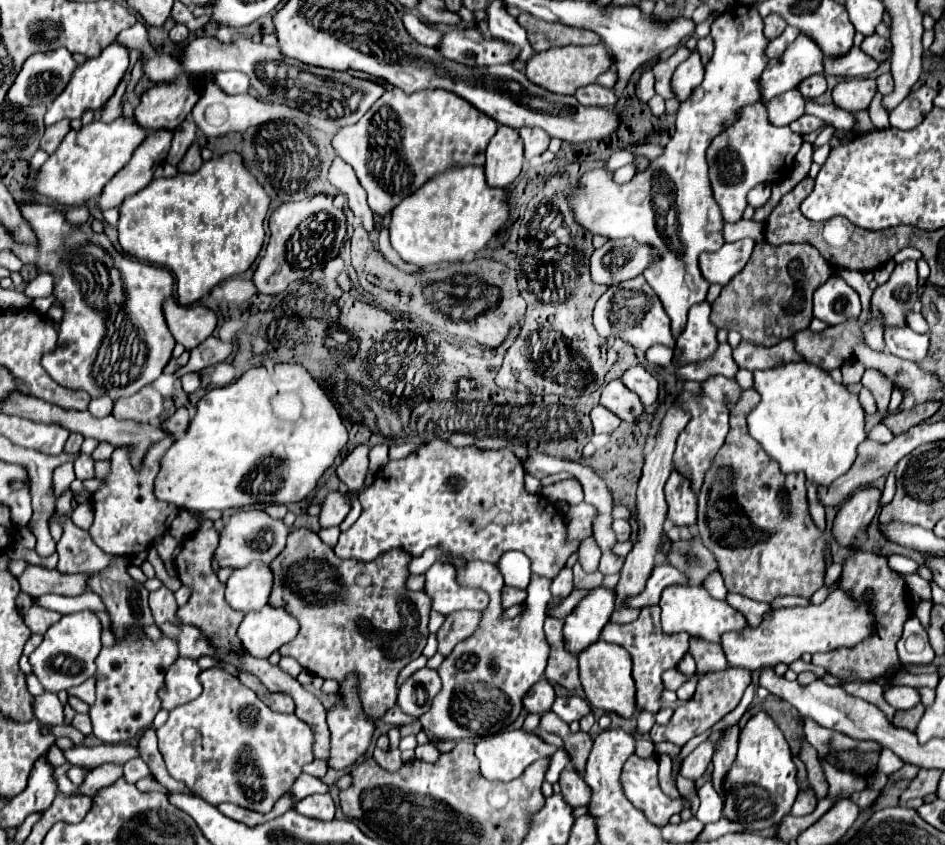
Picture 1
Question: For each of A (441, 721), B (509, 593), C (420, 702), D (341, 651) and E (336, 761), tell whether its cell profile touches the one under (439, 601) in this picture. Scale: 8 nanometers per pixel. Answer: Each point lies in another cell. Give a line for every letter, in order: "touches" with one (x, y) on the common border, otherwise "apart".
A: touches (471, 587)
B: apart
C: apart
D: touches (428, 600)
E: apart

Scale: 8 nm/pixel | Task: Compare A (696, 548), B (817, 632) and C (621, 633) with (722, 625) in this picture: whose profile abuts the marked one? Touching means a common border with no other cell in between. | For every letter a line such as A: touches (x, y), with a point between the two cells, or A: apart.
A: touches (694, 585)
B: touches (729, 631)
C: touches (673, 632)

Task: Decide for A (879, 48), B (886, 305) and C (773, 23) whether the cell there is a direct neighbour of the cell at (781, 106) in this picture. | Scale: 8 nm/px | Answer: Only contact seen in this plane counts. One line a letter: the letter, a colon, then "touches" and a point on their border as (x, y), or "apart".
A: apart
B: apart
C: apart

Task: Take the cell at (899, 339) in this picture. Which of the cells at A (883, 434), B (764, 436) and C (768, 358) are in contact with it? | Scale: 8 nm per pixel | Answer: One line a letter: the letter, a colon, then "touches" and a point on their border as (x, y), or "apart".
A: apart
B: apart
C: apart

